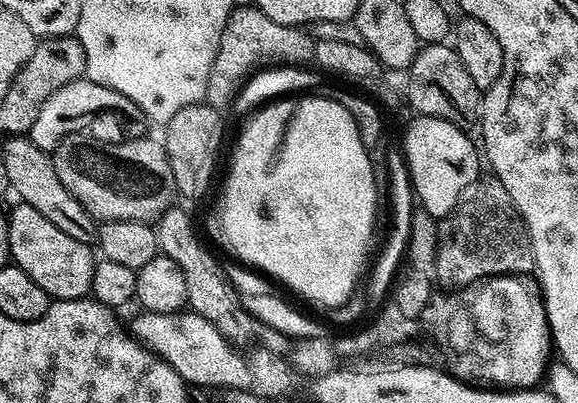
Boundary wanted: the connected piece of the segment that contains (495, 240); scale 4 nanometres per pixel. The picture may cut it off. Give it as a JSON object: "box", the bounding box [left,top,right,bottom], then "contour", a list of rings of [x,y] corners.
{"box":[434,177,531,290],"contour":[[[488,177],[474,182],[457,207],[447,217],[440,219],[434,264],[438,287],[441,285],[449,290],[461,290],[464,286],[472,287],[487,278],[513,276],[521,272],[517,270],[530,269],[531,255],[525,224],[513,207],[507,188],[503,188],[497,177]]]}

